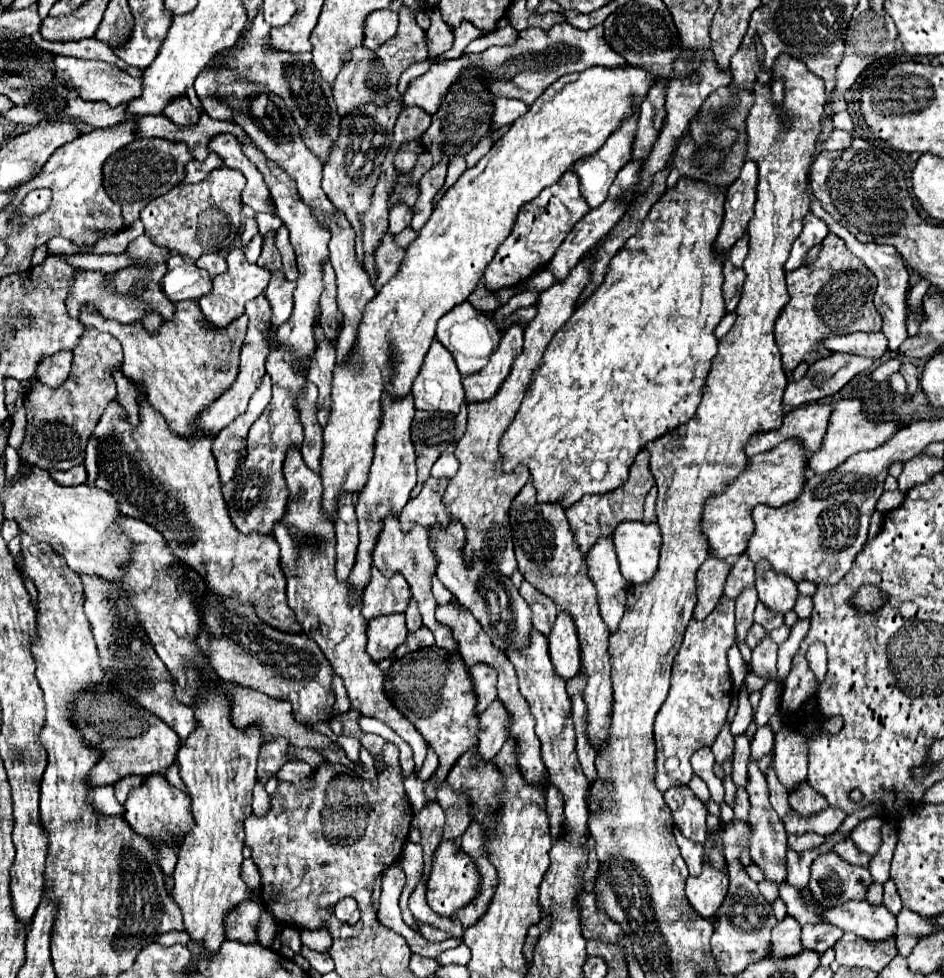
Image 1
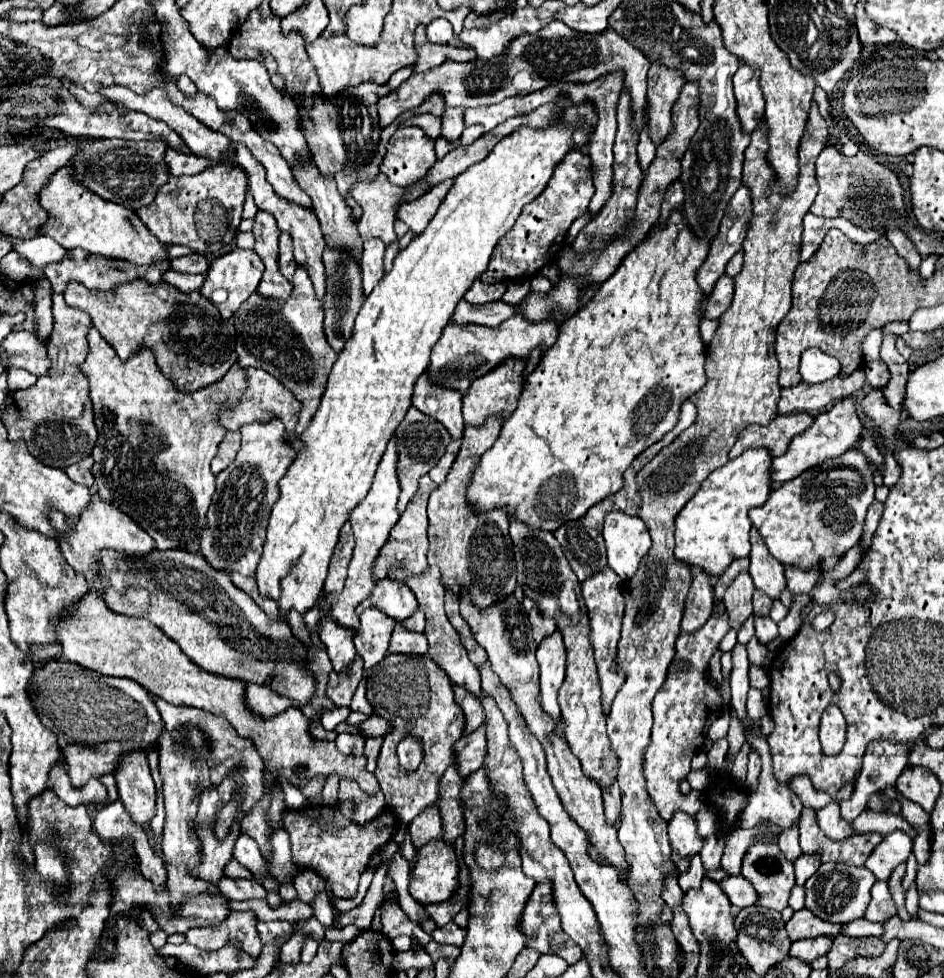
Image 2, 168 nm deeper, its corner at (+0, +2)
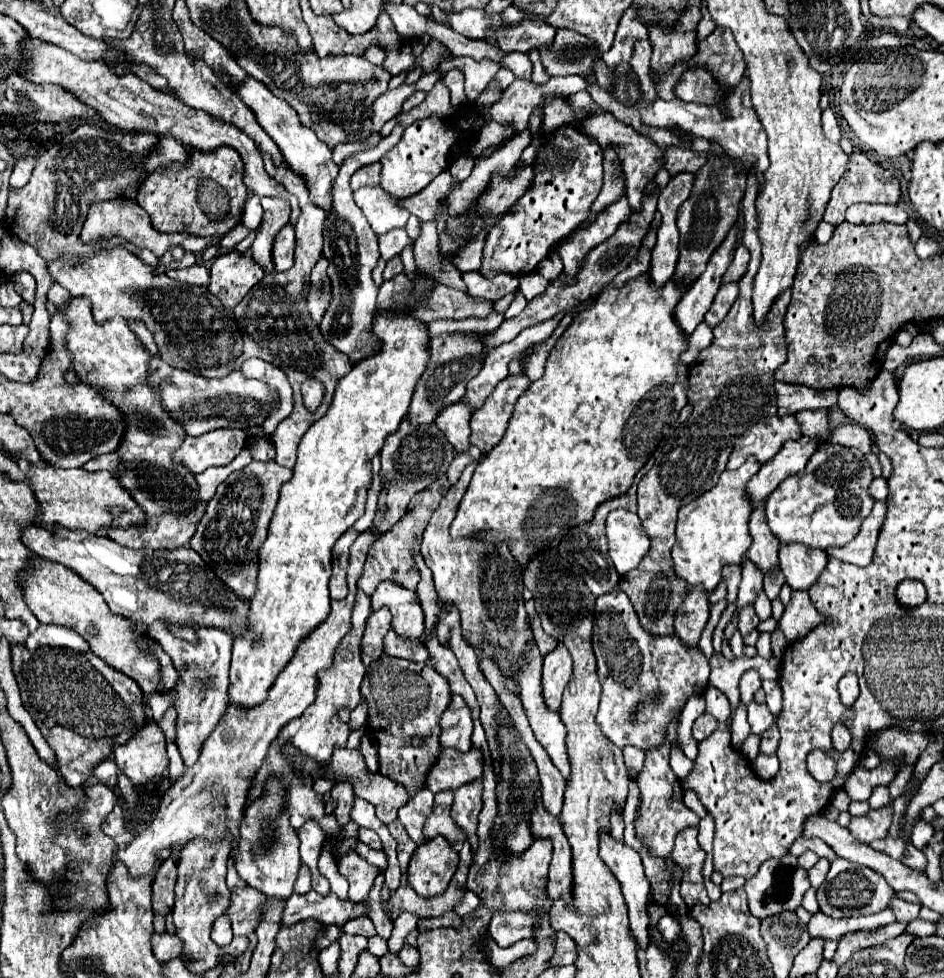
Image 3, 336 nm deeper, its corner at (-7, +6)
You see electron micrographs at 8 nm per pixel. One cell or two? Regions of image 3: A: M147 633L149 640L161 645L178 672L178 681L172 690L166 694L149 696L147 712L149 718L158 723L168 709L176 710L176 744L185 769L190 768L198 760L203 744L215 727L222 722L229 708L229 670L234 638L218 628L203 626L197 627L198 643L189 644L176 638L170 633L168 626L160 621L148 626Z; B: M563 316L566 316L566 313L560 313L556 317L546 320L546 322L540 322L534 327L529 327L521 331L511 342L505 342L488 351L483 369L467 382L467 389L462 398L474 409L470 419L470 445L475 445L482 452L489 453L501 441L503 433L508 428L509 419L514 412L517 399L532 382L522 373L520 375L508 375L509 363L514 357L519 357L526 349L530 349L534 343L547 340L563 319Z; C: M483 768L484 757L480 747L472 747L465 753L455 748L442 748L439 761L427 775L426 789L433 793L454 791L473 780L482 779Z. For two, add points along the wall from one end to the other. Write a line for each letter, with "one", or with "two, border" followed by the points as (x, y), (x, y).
A: one
B: two, border (508, 376), (490, 392), (481, 405), (474, 409)
C: one

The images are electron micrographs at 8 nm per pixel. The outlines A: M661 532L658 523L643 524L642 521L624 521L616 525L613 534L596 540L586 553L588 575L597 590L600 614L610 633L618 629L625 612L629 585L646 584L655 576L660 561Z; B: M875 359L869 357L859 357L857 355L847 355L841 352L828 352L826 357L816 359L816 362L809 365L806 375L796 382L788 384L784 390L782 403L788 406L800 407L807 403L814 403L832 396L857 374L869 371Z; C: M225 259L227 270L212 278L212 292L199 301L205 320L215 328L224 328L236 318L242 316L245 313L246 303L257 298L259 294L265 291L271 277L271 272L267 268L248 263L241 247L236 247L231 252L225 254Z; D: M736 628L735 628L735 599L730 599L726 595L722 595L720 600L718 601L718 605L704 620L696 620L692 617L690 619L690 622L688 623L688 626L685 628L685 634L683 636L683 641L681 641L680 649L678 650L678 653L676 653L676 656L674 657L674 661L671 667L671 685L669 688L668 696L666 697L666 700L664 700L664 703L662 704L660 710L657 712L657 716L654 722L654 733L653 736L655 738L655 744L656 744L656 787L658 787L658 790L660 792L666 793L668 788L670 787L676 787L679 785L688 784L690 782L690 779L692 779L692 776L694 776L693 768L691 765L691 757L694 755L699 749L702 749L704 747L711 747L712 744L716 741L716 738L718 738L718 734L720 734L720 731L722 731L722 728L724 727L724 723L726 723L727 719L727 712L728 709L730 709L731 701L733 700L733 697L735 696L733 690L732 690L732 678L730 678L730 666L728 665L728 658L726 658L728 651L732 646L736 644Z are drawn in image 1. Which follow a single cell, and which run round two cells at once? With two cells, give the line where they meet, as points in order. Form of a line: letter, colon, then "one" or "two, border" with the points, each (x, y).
A: two, border (613, 534), (612, 542), (614, 544), (616, 560), (619, 563), (621, 575), (629, 584)
B: one
C: one
D: one

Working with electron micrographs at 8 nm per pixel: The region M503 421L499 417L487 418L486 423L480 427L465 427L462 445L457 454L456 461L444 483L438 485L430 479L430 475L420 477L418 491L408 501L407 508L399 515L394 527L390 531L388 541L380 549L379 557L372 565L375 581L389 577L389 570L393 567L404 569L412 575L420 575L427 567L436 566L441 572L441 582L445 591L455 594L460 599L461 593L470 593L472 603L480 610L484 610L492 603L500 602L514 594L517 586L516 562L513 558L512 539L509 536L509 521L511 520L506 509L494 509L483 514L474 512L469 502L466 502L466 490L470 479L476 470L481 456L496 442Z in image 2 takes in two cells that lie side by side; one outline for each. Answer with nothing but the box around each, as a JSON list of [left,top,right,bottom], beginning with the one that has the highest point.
[[427,417,517,610],[372,475,438,581]]

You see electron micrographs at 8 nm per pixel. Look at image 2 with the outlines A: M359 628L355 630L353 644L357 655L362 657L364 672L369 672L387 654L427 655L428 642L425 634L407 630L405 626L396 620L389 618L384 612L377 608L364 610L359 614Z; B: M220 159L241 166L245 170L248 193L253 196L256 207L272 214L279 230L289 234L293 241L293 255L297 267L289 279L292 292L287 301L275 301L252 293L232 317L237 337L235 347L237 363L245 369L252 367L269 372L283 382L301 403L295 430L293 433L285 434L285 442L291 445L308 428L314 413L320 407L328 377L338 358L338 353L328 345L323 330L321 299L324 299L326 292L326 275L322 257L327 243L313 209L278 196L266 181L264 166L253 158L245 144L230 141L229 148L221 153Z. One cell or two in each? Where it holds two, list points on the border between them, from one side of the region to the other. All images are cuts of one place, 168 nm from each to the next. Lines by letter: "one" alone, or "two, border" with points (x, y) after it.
A: two, border (397, 622), (393, 626), (390, 635), (387, 653)
B: two, border (297, 264), (299, 263), (307, 272), (313, 291), (320, 299)

